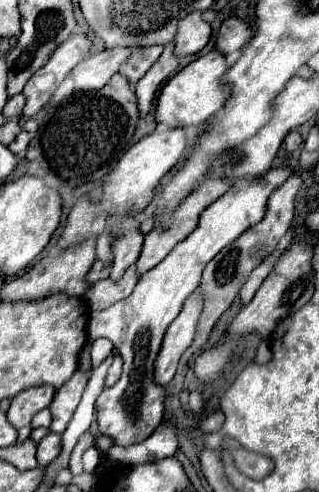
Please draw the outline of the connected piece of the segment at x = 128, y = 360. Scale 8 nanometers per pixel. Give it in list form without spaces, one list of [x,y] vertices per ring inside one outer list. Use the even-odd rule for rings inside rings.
[[[271,169],[267,175],[259,179],[241,179],[235,181],[233,187],[221,195],[207,211],[203,211],[203,219],[193,233],[189,233],[159,265],[147,271],[137,283],[131,297],[111,305],[105,311],[97,311],[89,315],[87,321],[87,340],[94,341],[99,337],[107,337],[119,349],[123,357],[123,375],[121,379],[103,391],[97,399],[97,421],[99,431],[115,441],[119,447],[129,447],[145,441],[153,427],[157,427],[163,419],[163,401],[165,387],[157,385],[153,379],[155,359],[161,349],[163,335],[171,321],[179,315],[185,299],[191,291],[197,289],[201,281],[201,273],[205,265],[229,243],[233,243],[243,231],[251,225],[259,223],[267,209],[269,195],[281,187],[289,179],[289,169]]]

